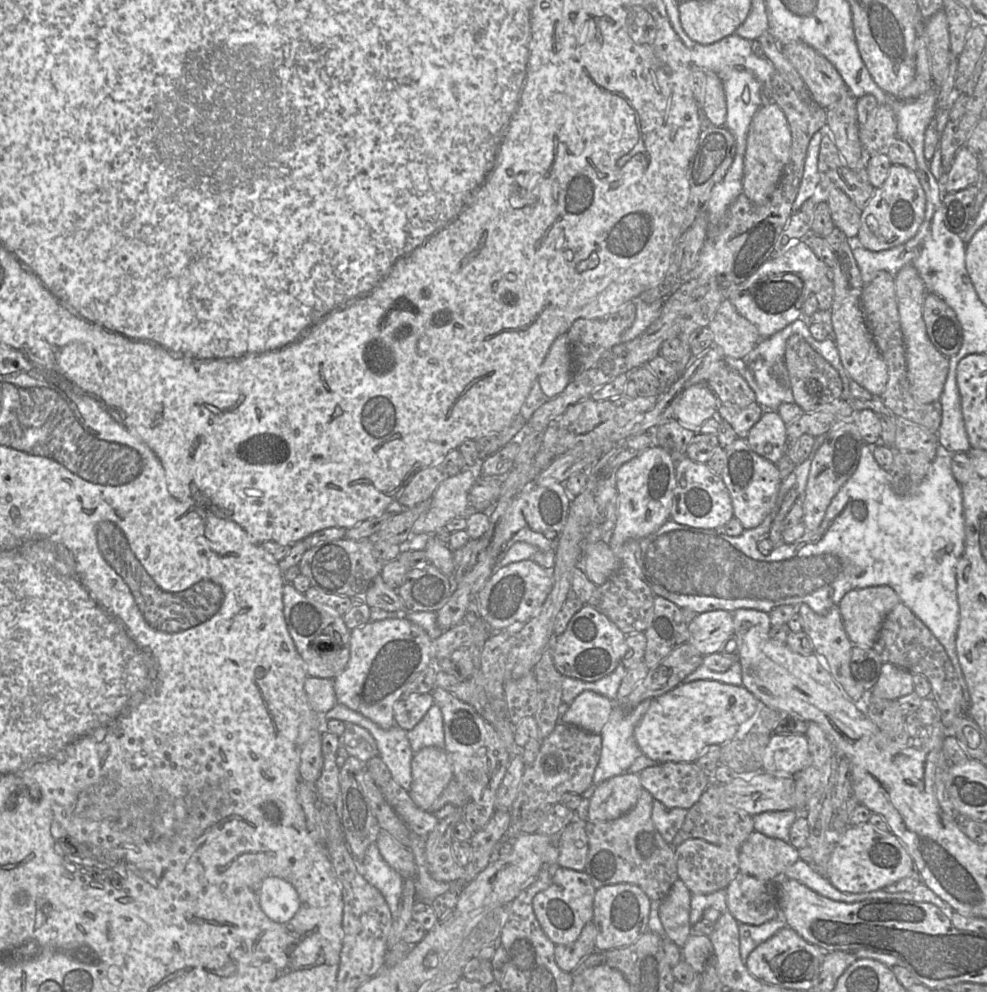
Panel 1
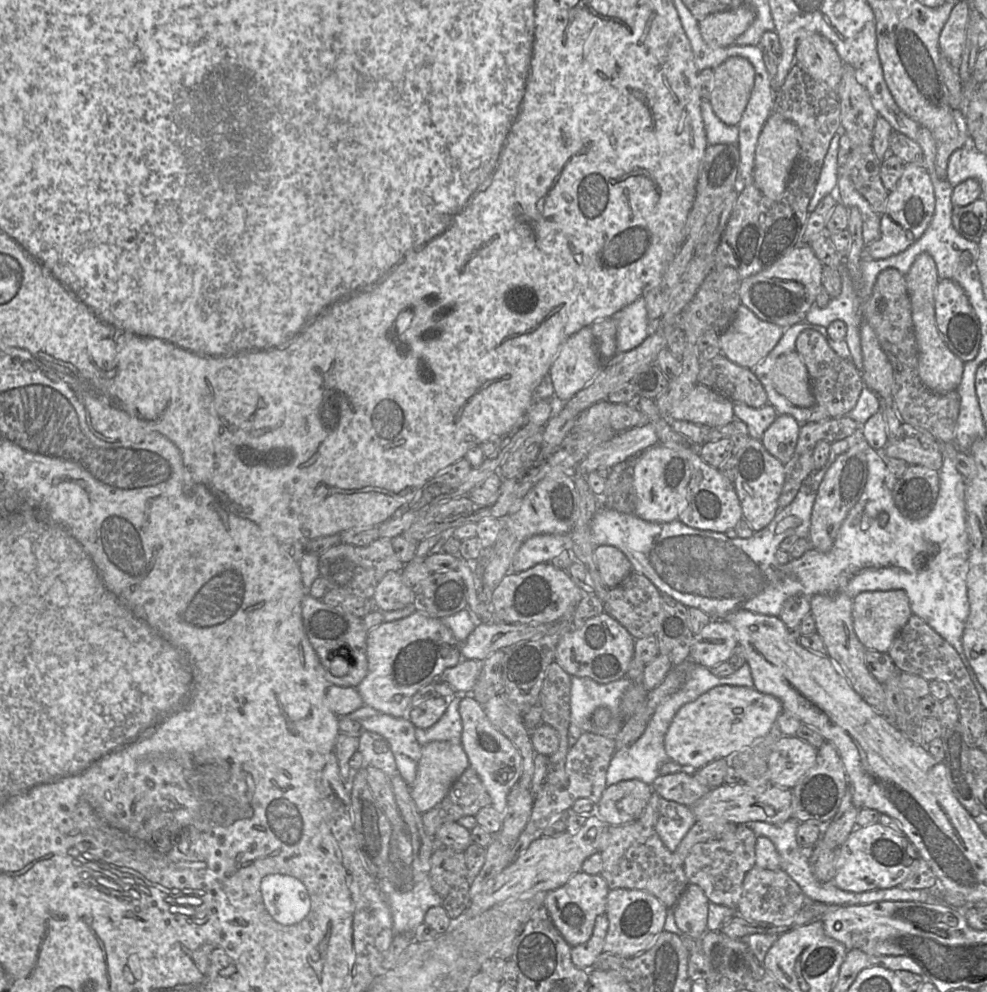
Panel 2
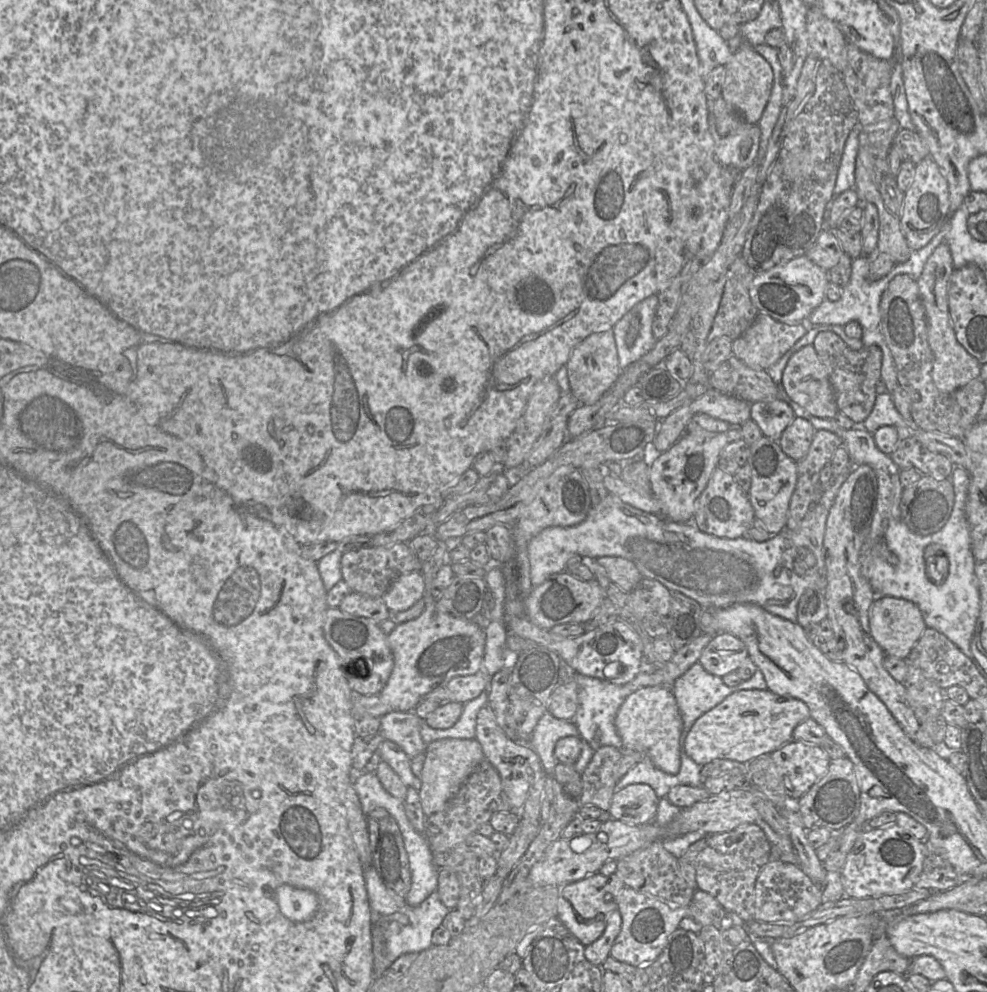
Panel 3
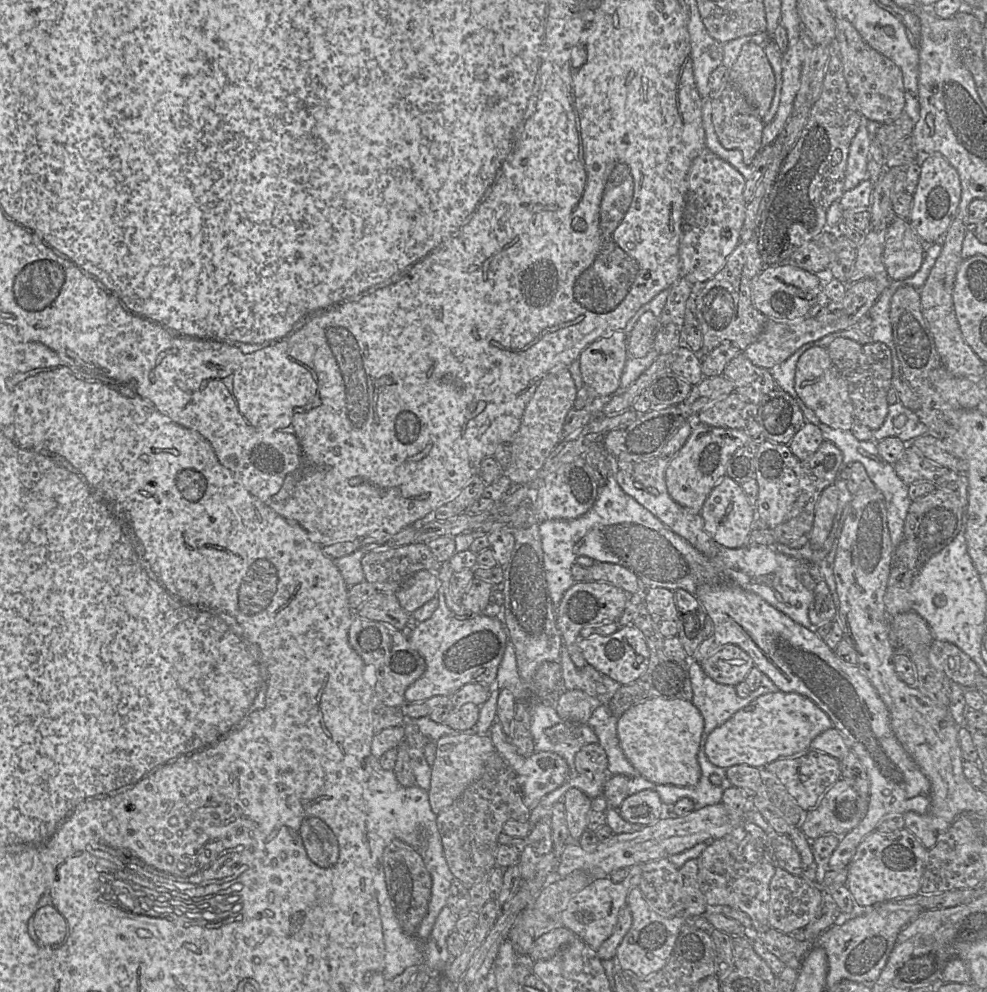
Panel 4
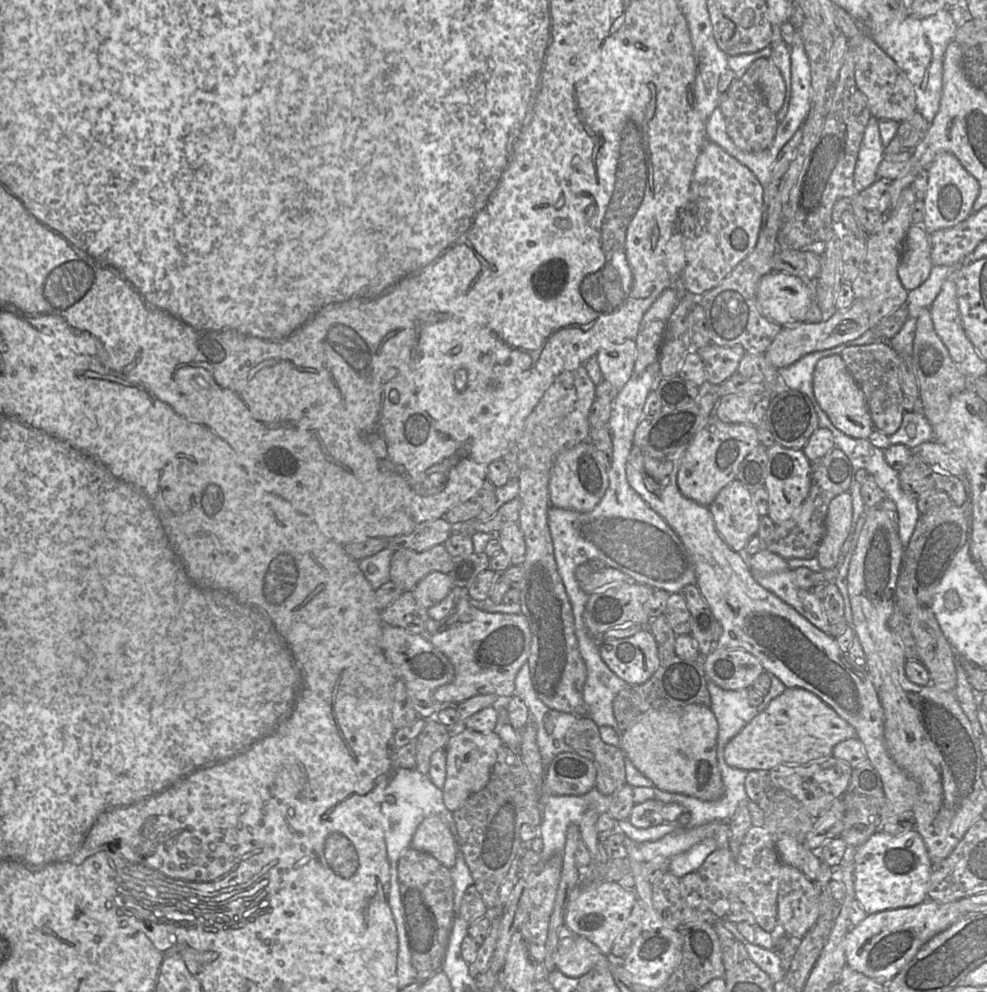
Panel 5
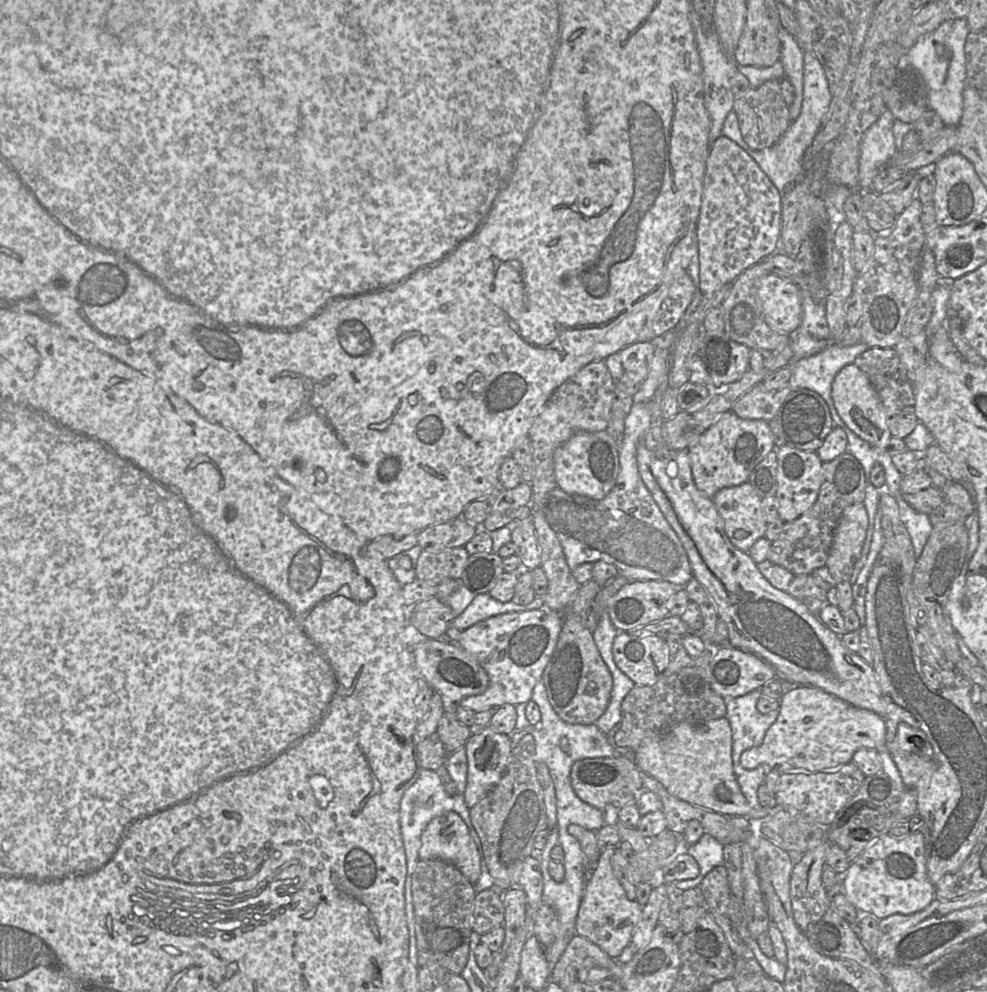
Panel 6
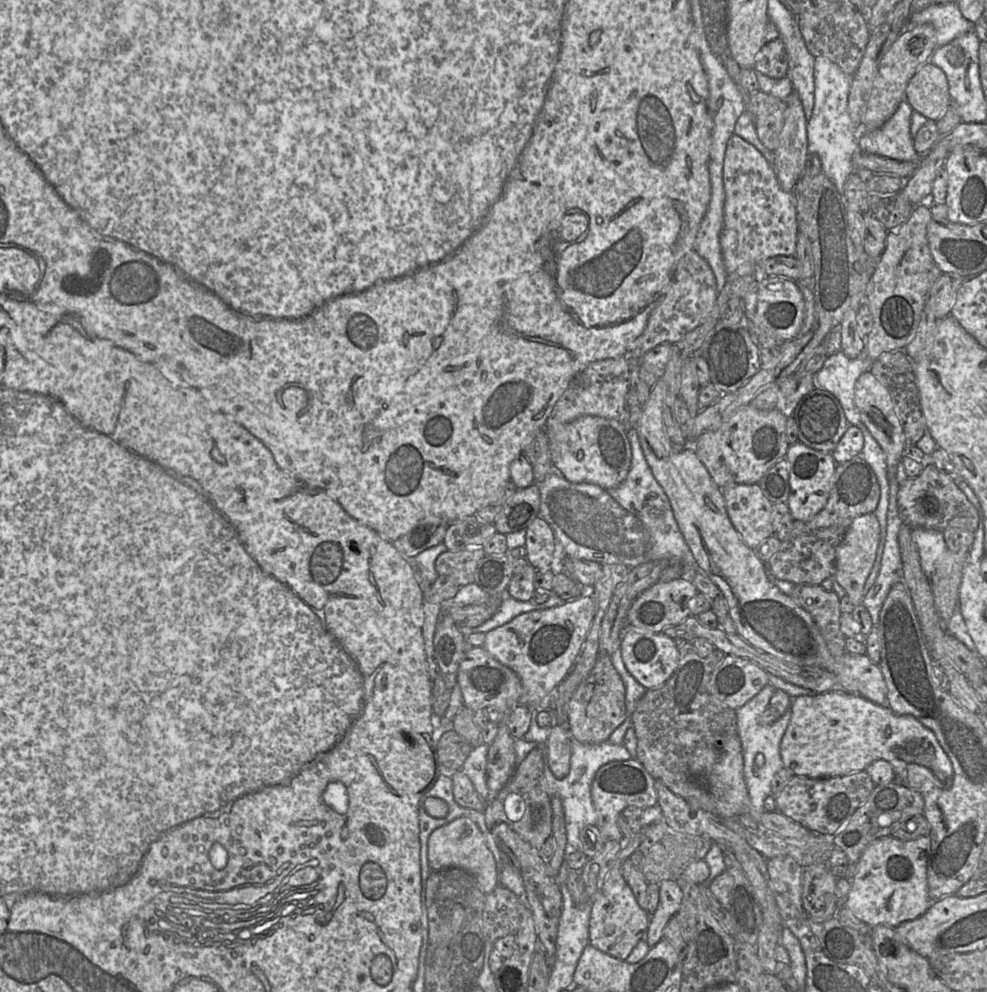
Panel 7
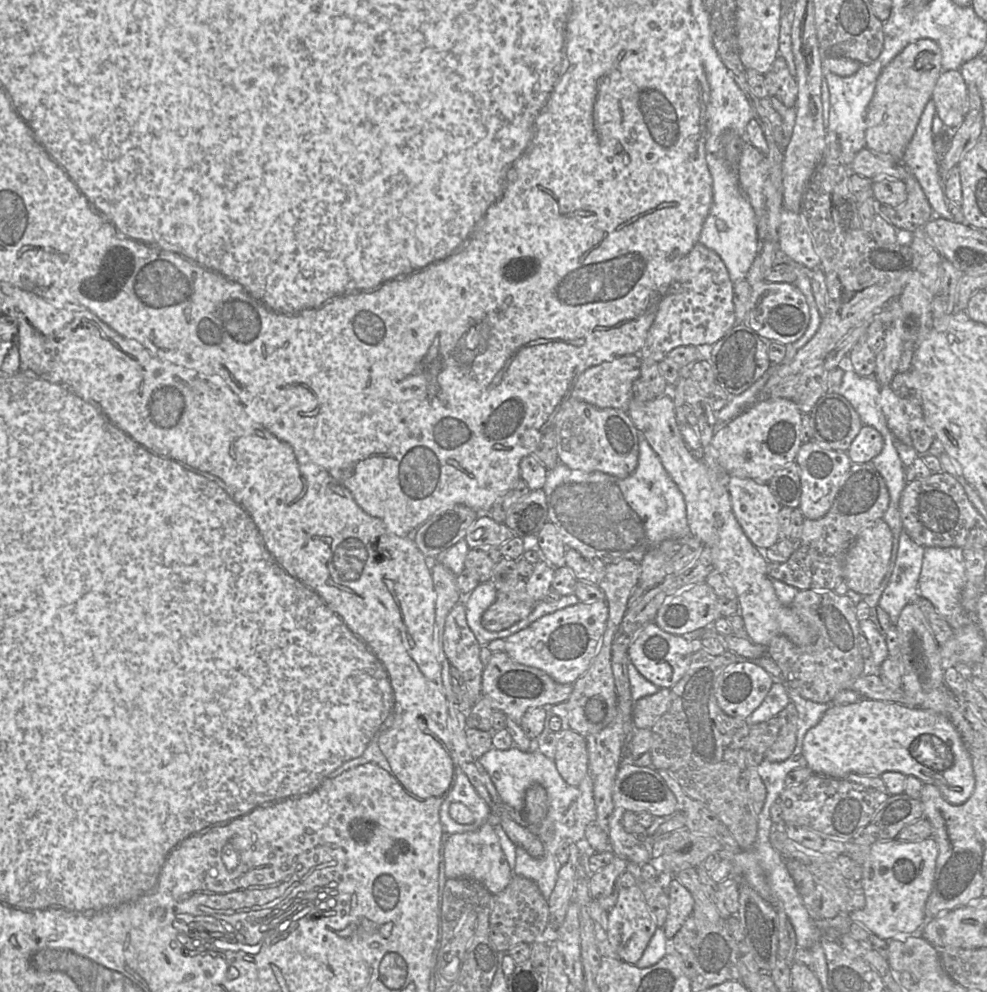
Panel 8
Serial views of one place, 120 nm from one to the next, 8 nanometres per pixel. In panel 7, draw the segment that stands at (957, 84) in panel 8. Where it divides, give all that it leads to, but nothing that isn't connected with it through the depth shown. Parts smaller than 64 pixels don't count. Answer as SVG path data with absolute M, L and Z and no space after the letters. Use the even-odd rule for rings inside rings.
M930 62L923 64L907 85L905 101L929 120L942 118L951 104L945 73Z

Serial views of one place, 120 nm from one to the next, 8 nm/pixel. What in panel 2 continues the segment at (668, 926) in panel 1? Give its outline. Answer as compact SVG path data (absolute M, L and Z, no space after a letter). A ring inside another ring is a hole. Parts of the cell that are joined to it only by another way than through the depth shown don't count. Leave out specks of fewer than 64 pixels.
M689 883L673 908L678 928L693 939L700 939L707 931L709 899L697 885Z

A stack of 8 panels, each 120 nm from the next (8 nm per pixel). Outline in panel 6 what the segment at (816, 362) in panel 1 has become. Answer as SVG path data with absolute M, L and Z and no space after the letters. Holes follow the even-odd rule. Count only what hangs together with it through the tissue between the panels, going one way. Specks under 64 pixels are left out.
M871 347L859 355L854 365L870 380L885 411L886 423L893 437L904 439L919 423L915 412L915 392L907 370L894 348Z

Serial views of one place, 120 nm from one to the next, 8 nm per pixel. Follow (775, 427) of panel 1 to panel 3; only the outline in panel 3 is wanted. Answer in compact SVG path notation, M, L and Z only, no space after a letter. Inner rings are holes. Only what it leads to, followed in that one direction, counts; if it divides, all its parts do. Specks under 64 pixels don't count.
M796 417L783 431L778 444L788 457L798 462L807 455L815 432L809 421Z

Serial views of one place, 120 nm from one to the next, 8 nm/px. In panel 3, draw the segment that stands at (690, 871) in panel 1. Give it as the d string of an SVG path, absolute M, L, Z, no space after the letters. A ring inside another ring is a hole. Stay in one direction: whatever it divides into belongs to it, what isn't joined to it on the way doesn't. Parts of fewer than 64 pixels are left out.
M755 823L743 824L735 829L710 835L707 845L696 858L696 882L698 890L713 896L721 906L730 912L736 913L745 922L754 919L755 883L762 868L771 860L771 844L763 830Z

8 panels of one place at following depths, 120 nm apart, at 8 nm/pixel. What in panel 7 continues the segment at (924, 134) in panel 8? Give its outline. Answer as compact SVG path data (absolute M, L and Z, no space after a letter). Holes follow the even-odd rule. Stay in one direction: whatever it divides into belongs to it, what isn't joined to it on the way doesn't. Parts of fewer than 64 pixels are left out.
M901 102L895 113L880 128L866 132L860 137L859 151L897 161L920 161L921 156L914 149L910 133L913 111L908 102Z

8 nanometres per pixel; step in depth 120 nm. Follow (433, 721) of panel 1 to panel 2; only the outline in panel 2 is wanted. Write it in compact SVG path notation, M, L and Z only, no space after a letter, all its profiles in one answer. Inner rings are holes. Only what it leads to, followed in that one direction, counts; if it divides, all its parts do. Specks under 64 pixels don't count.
M456 695L448 700L445 713L433 726L426 729L416 728L415 736L421 746L433 741L460 743L463 730L458 710L460 698Z

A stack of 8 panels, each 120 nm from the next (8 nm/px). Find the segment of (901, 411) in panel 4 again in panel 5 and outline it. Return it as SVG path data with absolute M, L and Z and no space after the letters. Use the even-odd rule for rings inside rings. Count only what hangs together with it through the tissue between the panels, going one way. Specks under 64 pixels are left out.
M905 411L901 427L891 436L891 444L902 444L912 451L921 443L934 439L933 428L922 412Z

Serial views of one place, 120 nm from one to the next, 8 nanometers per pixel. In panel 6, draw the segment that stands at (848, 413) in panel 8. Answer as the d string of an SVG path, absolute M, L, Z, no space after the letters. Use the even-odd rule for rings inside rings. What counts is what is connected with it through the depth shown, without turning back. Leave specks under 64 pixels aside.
M808 389L792 391L774 420L781 422L787 446L808 452L816 452L835 428L825 400Z

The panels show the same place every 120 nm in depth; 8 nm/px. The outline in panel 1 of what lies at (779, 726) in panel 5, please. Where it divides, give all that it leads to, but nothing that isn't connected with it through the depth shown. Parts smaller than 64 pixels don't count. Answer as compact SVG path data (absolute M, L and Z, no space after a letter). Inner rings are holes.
M715 680L683 682L649 701L633 735L642 755L656 763L695 763L706 747L721 746L740 739L747 733L755 733L754 722L763 705L765 704L743 686Z

